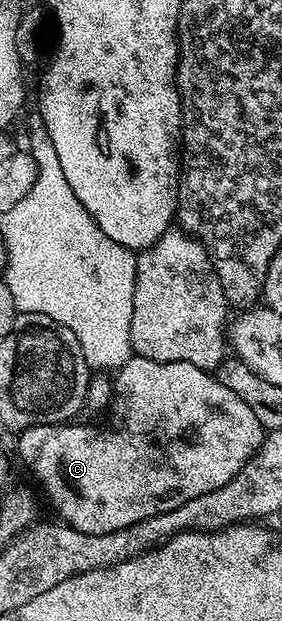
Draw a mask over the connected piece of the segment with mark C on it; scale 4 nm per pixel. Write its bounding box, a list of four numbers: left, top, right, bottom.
[17,357,266,534]

